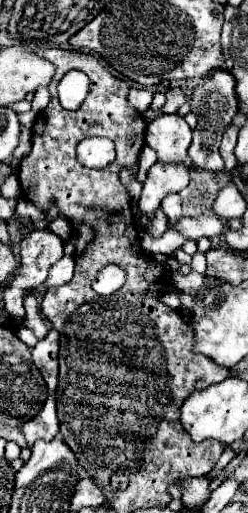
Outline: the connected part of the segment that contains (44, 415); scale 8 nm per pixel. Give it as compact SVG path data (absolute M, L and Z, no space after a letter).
M49 396L43 410L39 412L39 416L35 416L33 420L25 422L21 426L21 432L27 440L27 446L31 448L37 440L53 440L59 432L59 420L55 414L55 396Z

